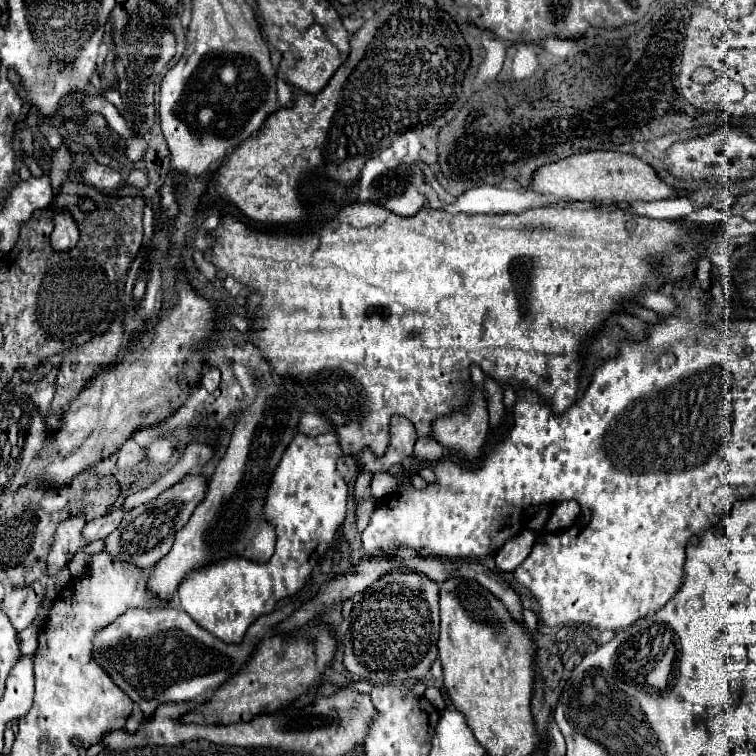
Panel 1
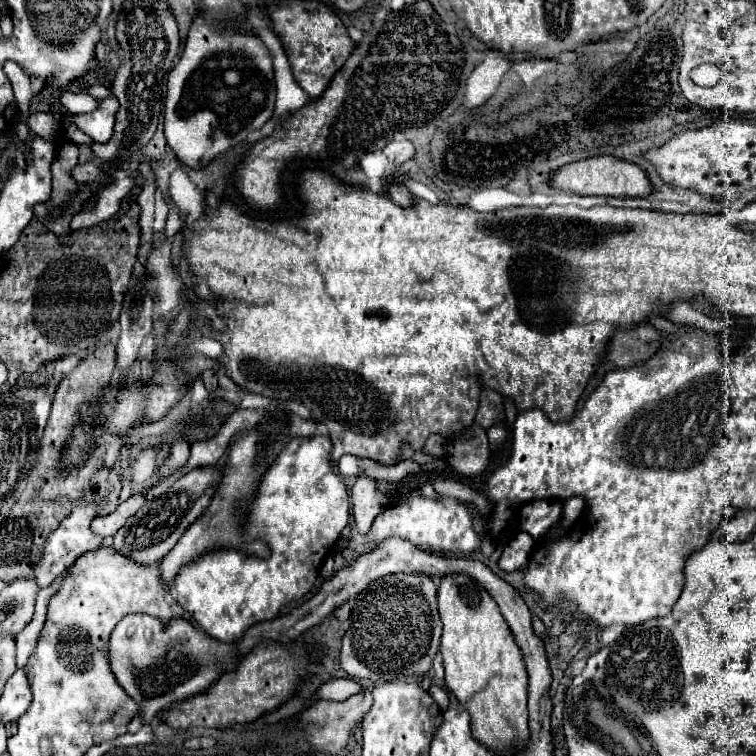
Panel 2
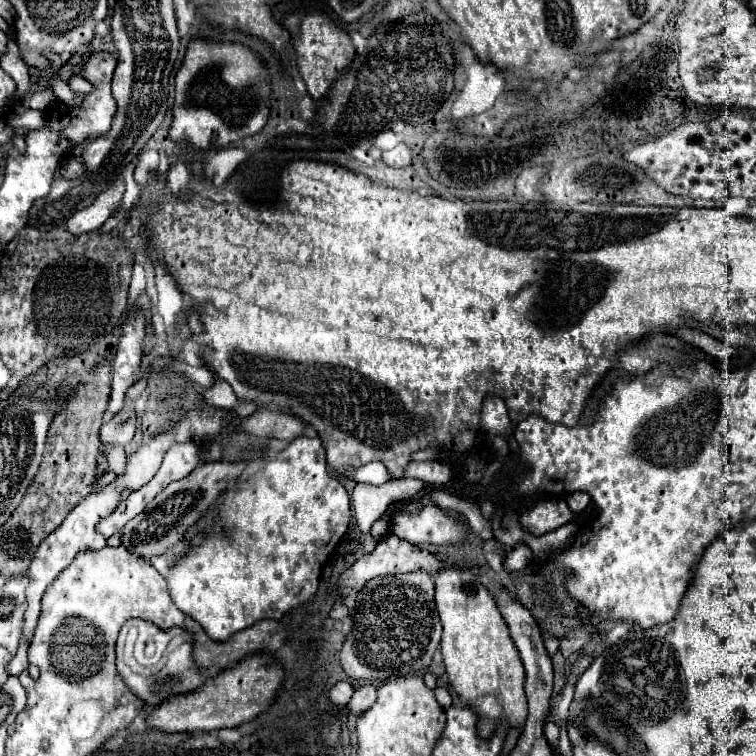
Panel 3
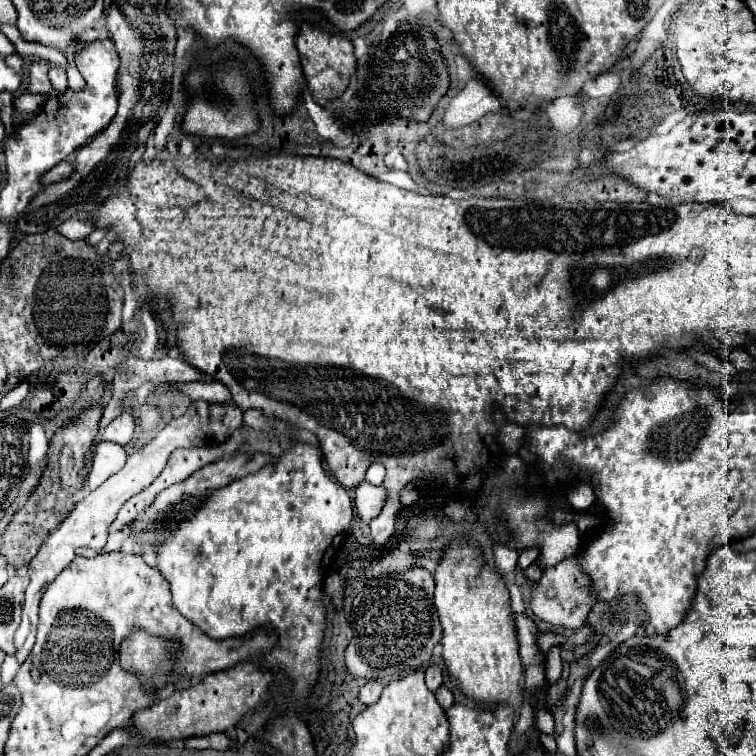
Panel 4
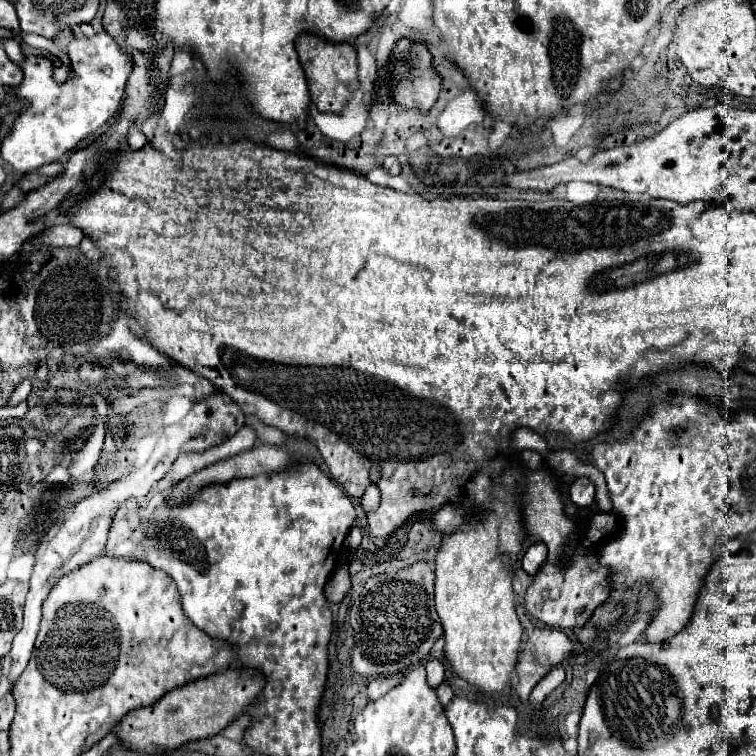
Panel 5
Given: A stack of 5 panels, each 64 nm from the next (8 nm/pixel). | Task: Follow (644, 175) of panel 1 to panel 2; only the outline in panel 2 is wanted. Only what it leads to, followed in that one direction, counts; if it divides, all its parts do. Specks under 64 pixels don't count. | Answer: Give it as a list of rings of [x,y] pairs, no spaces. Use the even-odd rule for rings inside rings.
[[[594,156],[594,158],[584,158],[578,162],[570,162],[566,166],[560,166],[560,168],[550,172],[548,184],[554,190],[570,192],[570,194],[578,194],[578,196],[644,198],[644,196],[650,196],[654,192],[654,186],[652,186],[644,168],[640,168],[634,162],[616,158],[616,156]]]

